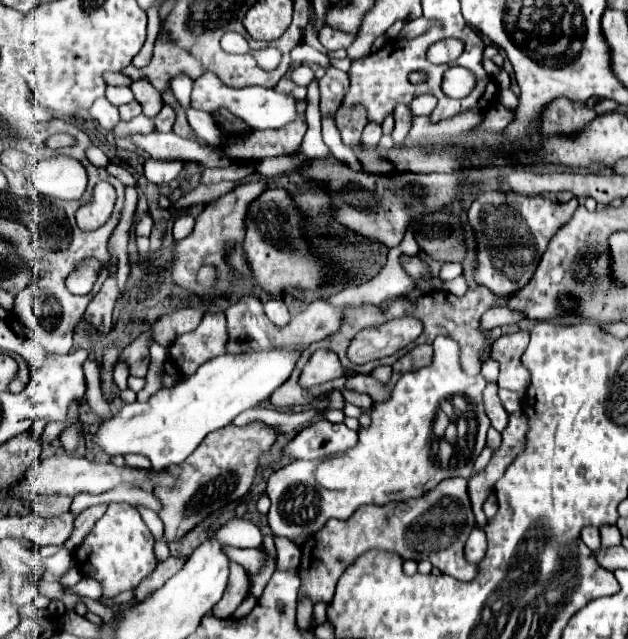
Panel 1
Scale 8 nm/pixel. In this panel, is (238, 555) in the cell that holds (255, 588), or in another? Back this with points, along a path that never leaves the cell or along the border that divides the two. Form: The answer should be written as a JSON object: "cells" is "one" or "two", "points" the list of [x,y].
{"cells":"two","points":[[249,575],[256,575],[258,572],[261,572],[261,569],[265,568],[265,561],[267,561],[266,554]]}

